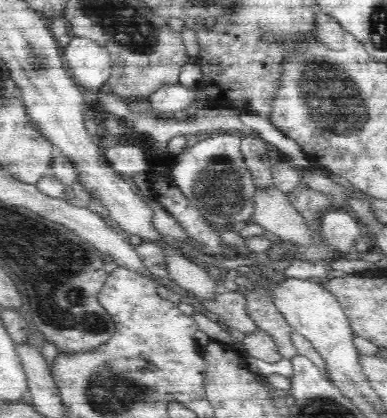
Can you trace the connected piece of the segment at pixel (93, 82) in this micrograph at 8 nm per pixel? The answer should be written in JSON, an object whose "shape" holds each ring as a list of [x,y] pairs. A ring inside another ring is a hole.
{"shape":[[[75,36],[68,45],[61,48],[65,66],[69,67],[71,75],[84,89],[103,89],[104,83],[110,79],[113,73],[112,59],[108,49],[99,45],[96,41]]]}

